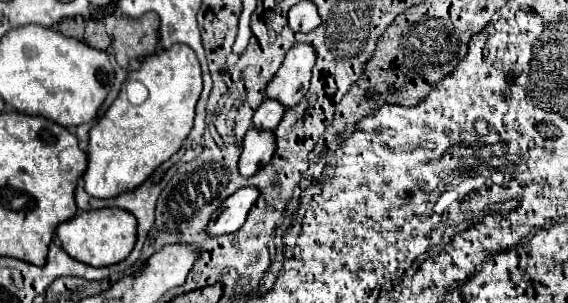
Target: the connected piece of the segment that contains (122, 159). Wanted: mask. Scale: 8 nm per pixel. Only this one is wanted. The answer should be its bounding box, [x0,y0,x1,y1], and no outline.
[84,43,202,199]

